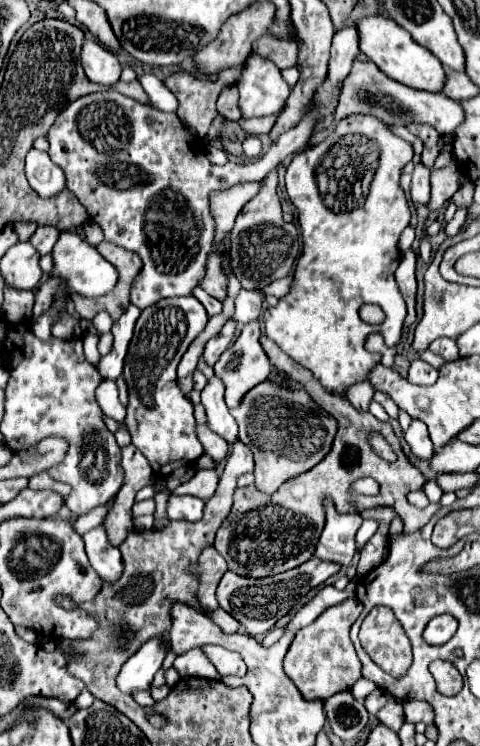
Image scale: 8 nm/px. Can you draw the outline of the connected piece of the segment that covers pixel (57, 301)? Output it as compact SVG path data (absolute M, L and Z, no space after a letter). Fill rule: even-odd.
M63 230L59 234L59 240L57 240L51 256L53 256L53 270L51 270L49 278L59 278L61 284L57 286L57 292L53 296L51 306L39 318L33 318L29 322L31 332L35 336L39 336L41 340L51 338L51 328L65 314L67 298L71 294L79 294L83 298L97 298L97 296L103 296L103 294L111 292L111 288L115 288L117 278L119 278L119 272L107 260L103 260L103 256L93 246L89 246L75 230Z

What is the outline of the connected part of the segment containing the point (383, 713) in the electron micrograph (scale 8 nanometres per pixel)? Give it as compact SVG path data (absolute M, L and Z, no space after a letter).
M389 698L389 702L377 712L377 718L391 730L399 730L403 726L403 704L401 700Z

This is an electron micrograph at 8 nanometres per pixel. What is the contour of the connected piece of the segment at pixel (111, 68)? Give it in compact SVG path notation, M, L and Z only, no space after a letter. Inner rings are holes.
M85 40L81 50L81 66L89 82L95 82L101 86L113 86L119 82L119 76L121 76L119 60L97 40Z

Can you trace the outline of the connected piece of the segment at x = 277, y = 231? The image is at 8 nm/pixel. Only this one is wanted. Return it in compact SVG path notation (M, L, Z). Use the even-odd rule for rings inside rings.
M277 170L269 172L263 180L261 192L249 200L239 212L231 230L231 270L247 290L259 290L273 280L285 278L293 272L293 264L299 254L299 232L293 224L285 224L281 218L281 204L277 198Z

